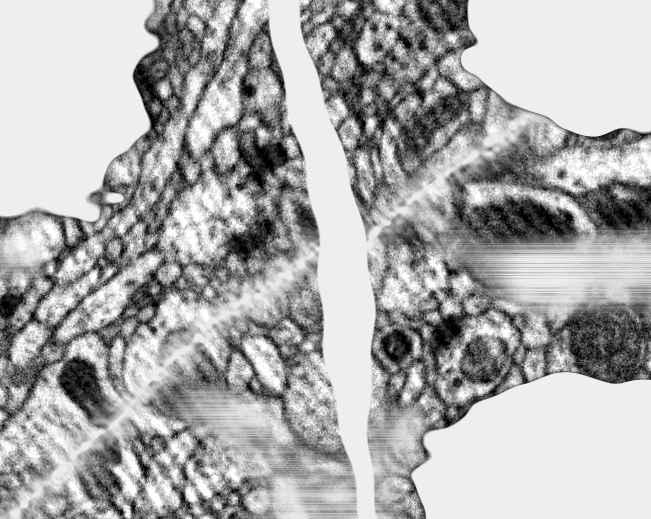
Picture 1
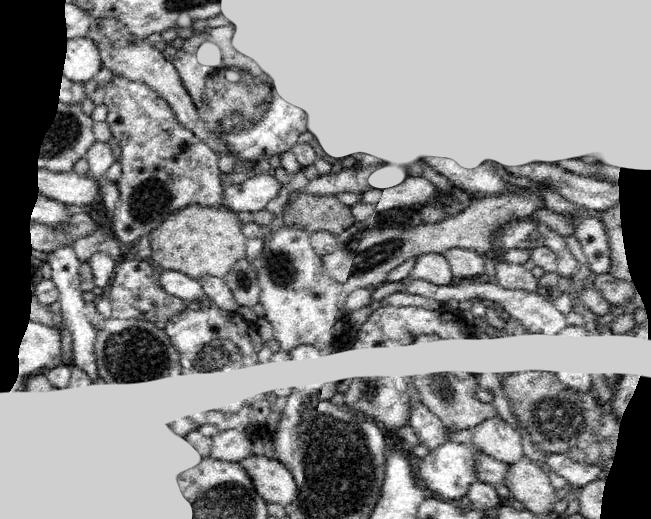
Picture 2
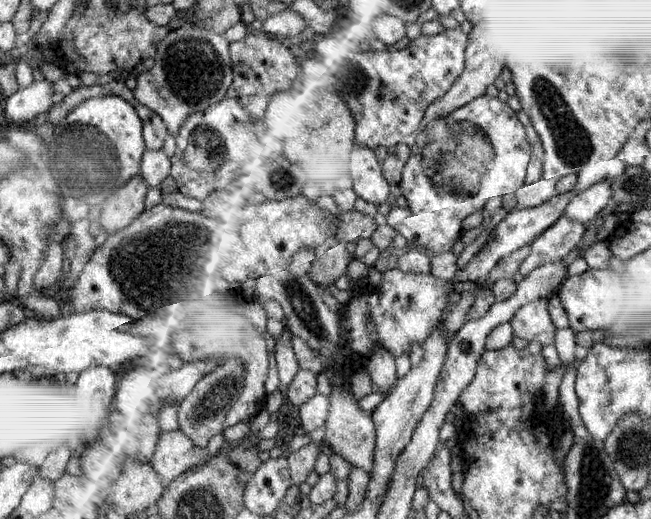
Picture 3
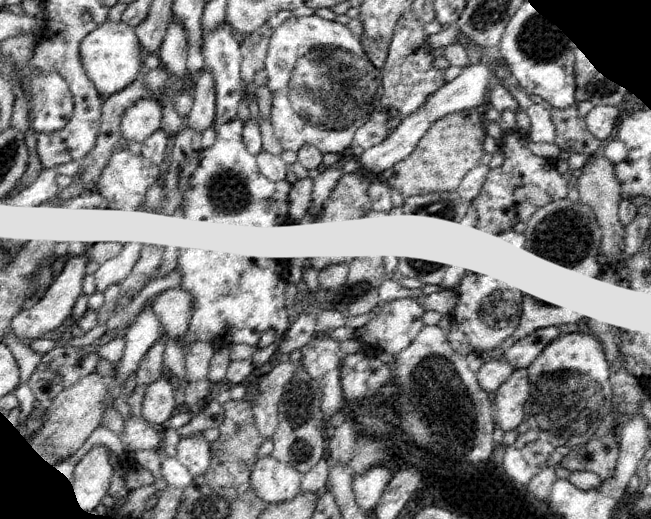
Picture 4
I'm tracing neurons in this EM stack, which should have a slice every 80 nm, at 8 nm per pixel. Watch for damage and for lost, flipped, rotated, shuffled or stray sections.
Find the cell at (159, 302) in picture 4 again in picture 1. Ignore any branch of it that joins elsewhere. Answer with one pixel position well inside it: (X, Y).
(225, 146)

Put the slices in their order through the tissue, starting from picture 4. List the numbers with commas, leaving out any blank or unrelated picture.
4, 1, 3, 2

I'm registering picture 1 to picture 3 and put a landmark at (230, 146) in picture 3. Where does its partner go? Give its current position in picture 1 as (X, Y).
(456, 361)

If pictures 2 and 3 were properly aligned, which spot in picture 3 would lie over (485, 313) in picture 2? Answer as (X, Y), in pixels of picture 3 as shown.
(265, 441)

